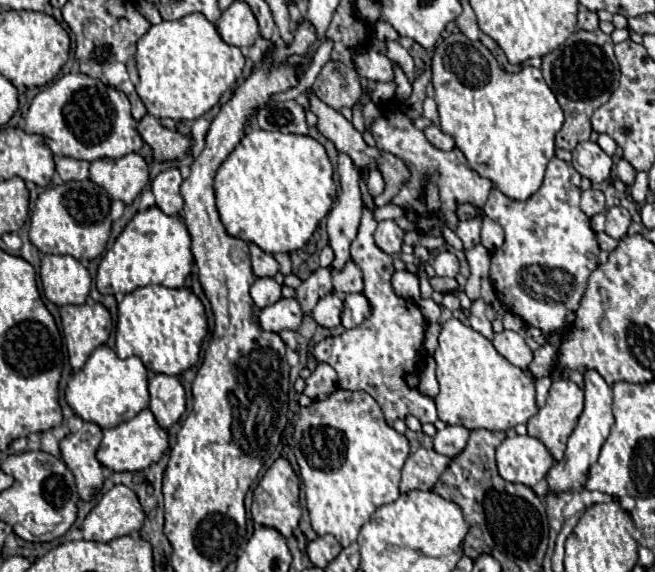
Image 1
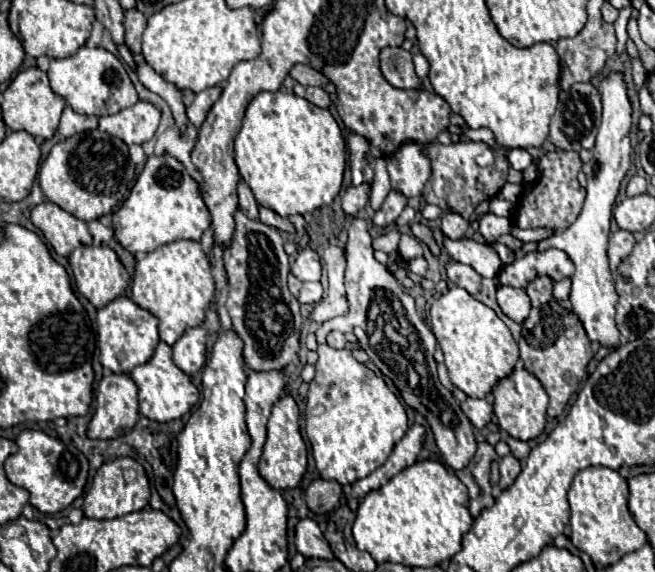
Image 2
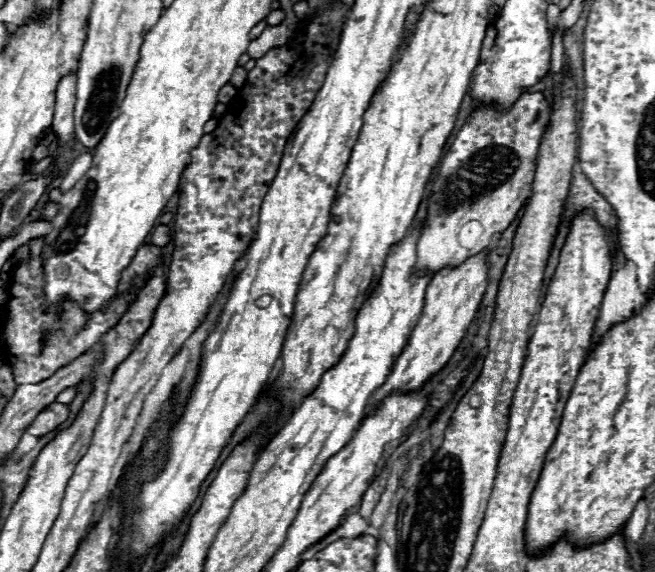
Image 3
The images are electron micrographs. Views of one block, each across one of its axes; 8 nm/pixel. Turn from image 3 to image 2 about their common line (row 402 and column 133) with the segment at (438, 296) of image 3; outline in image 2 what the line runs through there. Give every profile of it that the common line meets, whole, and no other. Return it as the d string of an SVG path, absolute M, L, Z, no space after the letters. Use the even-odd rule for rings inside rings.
M160 342L154 356L146 362L136 366L130 372L132 380L138 386L138 398L140 398L140 414L156 420L156 422L170 422L180 416L184 416L198 400L198 388L192 384L190 376L184 374L172 360L172 346L166 342Z

